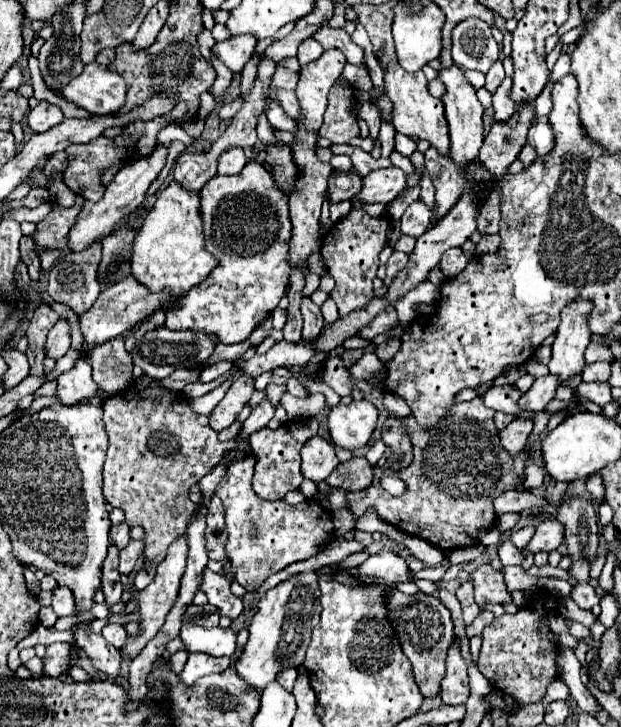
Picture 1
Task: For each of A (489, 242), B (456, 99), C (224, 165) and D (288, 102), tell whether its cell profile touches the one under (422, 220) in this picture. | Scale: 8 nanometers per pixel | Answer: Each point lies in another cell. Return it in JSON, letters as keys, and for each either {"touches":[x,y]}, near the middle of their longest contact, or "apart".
{"A":"apart","B":{"touches":[431,217]},"C":"apart","D":"apart"}

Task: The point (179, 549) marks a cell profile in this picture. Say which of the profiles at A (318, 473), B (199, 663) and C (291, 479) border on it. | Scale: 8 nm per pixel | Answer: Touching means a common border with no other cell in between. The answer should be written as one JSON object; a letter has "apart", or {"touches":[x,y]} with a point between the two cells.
{"A":"apart","B":"apart","C":"apart"}

